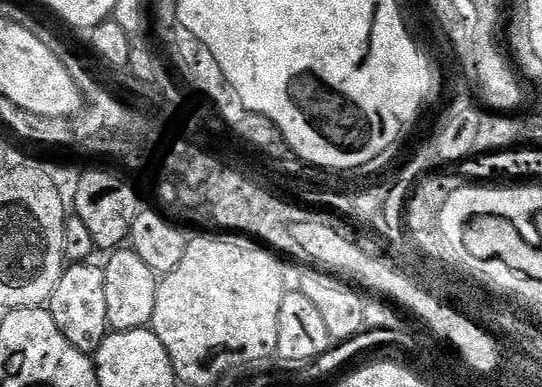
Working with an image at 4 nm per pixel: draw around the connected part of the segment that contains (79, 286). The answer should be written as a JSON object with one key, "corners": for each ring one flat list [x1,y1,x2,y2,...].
{"corners":[[71,263,64,268,61,279,53,291,49,308,61,335,82,353,98,354,101,343,112,332,109,323,109,306,105,301,105,268,96,263]]}

